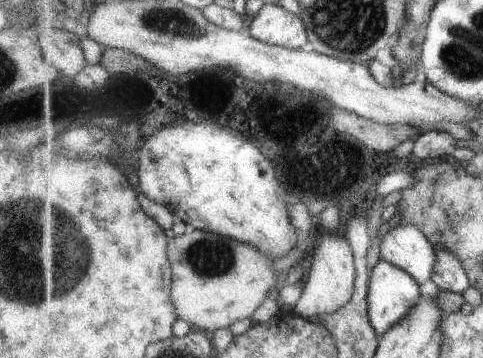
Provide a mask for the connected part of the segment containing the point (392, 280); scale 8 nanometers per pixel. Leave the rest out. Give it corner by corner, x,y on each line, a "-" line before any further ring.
381,259
372,270
372,286
369,294
369,315
373,327
381,338
388,334
395,326
407,319
412,311
423,301
421,284
408,271

